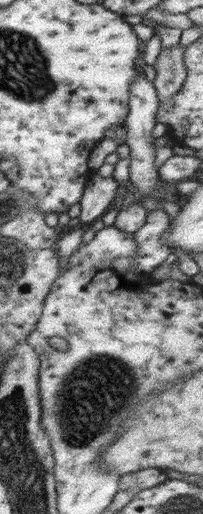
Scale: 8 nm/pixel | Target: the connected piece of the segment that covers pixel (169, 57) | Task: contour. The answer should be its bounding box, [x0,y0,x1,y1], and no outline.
[153,44,187,103]

